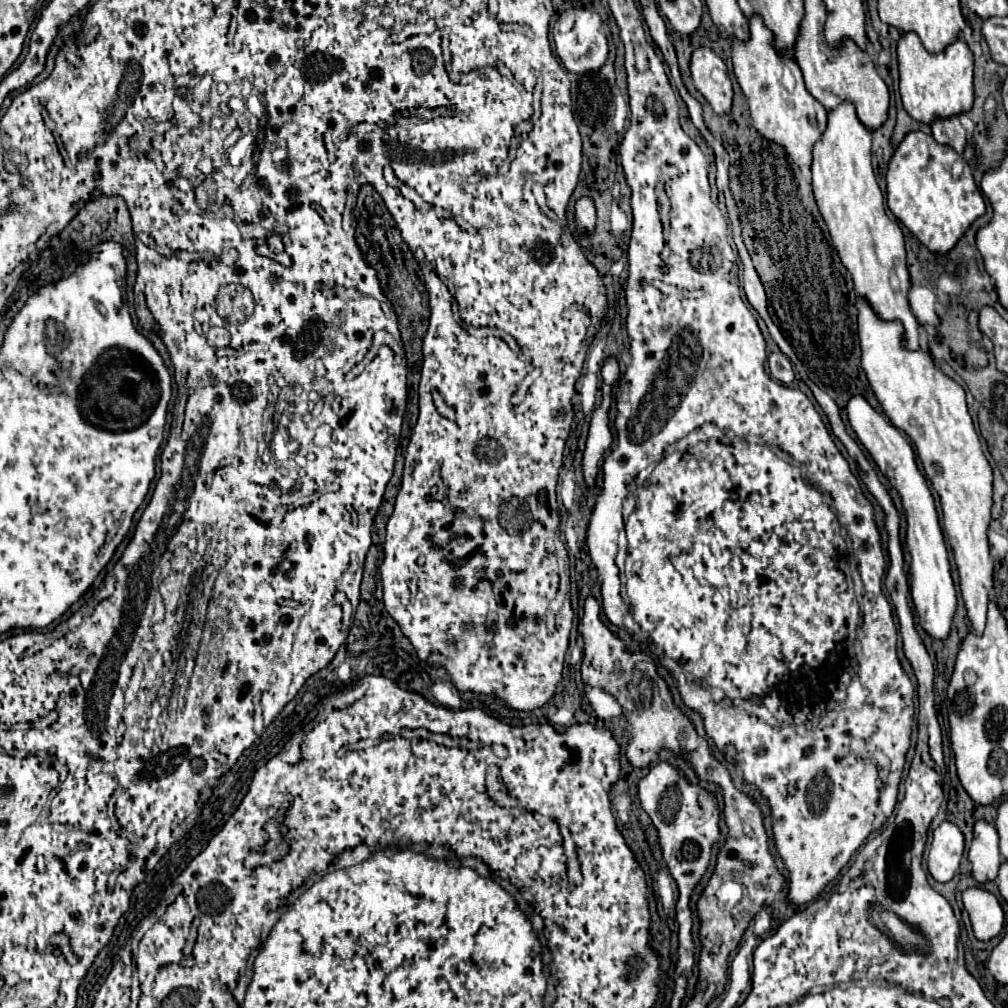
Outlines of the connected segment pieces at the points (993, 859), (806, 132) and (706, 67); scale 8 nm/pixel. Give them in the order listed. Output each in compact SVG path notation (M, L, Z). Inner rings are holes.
M983 820L975 824L973 842L969 848L969 862L973 866L973 878L979 884L995 880L1003 862L999 854L999 834L991 824Z
M761 16L749 18L749 40L731 40L731 52L733 52L733 70L735 78L749 102L753 126L763 134L765 138L771 138L773 142L779 142L785 146L787 154L795 158L797 166L809 166L811 164L811 148L821 138L823 130L827 128L827 110L823 104L813 98L803 82L803 74L793 60L793 56L787 50L775 48L773 32L763 24ZM783 68L793 68L793 76L797 80L797 86L793 92L787 92L781 84Z
M697 48L691 54L691 78L695 88L711 104L717 114L731 110L731 78L727 74L725 62L711 48Z

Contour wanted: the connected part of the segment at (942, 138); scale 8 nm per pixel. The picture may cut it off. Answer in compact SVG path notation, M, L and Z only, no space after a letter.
M951 116L951 118L935 118L933 124L931 124L931 132L933 132L933 138L939 144L951 146L959 154L963 152L963 148L967 144L967 132L961 126L961 122L959 122L957 116Z

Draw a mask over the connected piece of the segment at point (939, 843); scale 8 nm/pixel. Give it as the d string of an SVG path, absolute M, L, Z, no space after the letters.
M949 820L941 822L933 832L931 850L927 856L929 874L937 882L949 882L959 872L963 850L965 850L963 832Z

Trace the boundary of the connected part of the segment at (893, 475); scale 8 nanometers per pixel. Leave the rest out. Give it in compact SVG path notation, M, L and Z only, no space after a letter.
M853 396L847 402L845 410L859 442L867 448L867 452L879 466L881 474L893 484L893 488L899 492L903 500L903 508L907 514L907 546L911 554L911 598L919 616L919 624L933 640L945 640L951 632L957 598L949 572L947 546L937 520L935 500L931 496L927 480L921 476L917 468L913 446L883 414L875 412L863 396Z

